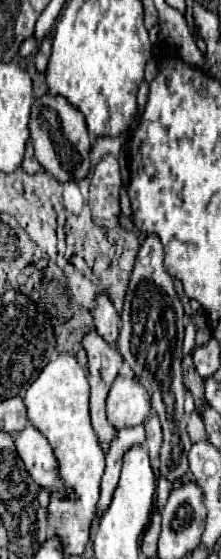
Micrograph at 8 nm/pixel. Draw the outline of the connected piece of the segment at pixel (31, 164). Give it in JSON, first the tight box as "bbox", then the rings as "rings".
{"bbox":[23,143,41,175],"rings":[[[31,143],[27,145],[27,151],[25,151],[23,169],[25,169],[25,173],[29,173],[29,175],[33,175],[33,173],[37,173],[37,171],[41,169],[39,161],[37,161],[37,159],[35,159],[35,155],[33,155],[33,145],[31,145]]]}

